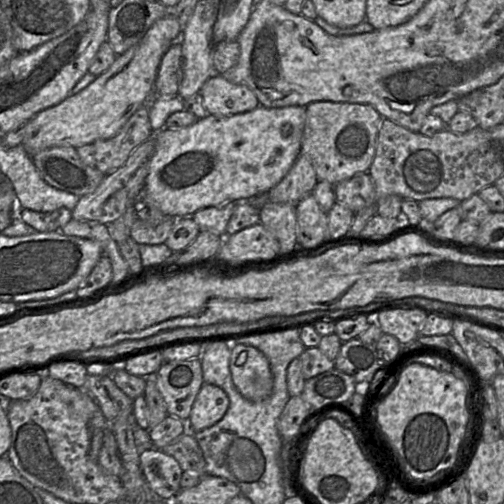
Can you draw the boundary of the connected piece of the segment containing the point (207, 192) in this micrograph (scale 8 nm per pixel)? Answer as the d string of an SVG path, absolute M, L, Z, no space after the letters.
M259 105L252 111L240 113L228 117L207 115L198 119L196 123L189 127L180 129L162 129L154 133L155 149L148 161L148 174L145 178L144 190L155 205L166 216L175 218L192 216L198 210L219 206L229 202L248 201L248 199L259 194L268 193L276 186L289 172L298 156L301 154L302 137L306 120L306 107L288 106L282 108L265 108Z

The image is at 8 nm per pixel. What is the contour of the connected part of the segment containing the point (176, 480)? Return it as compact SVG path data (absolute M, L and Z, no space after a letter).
M149 448L140 454L140 467L151 490L165 503L173 501L180 489L183 470L161 449Z

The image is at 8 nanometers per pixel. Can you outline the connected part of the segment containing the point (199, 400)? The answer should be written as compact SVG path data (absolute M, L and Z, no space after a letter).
M204 383L196 396L187 431L197 433L219 422L227 412L229 399L220 387Z

